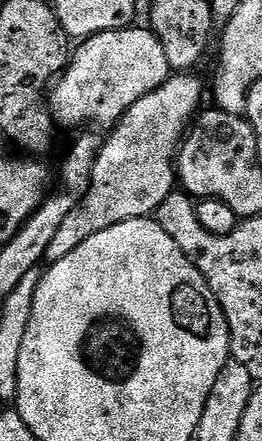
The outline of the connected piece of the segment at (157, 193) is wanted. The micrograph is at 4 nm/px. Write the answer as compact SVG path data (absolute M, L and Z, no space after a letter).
M195 73L172 74L160 87L137 100L110 128L93 165L93 177L85 197L65 221L61 221L53 241L49 241L48 264L61 261L61 257L73 253L77 245L113 225L154 216L157 205L176 190L179 148L201 110L203 83L197 76Z

